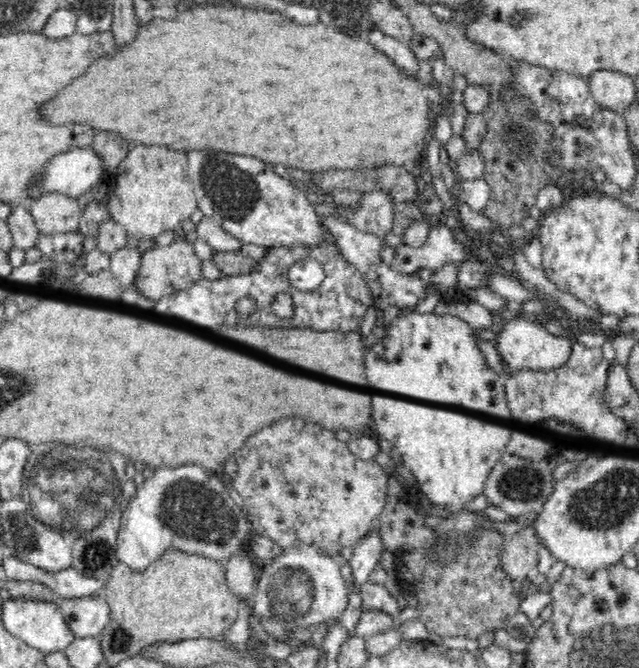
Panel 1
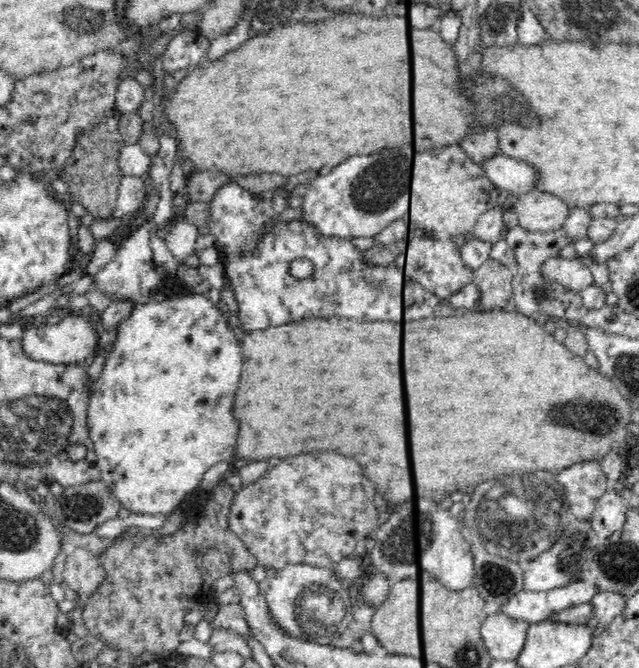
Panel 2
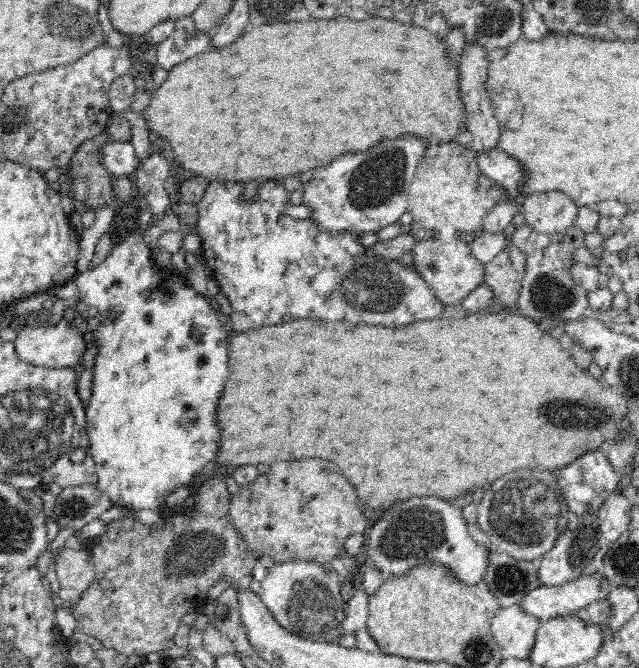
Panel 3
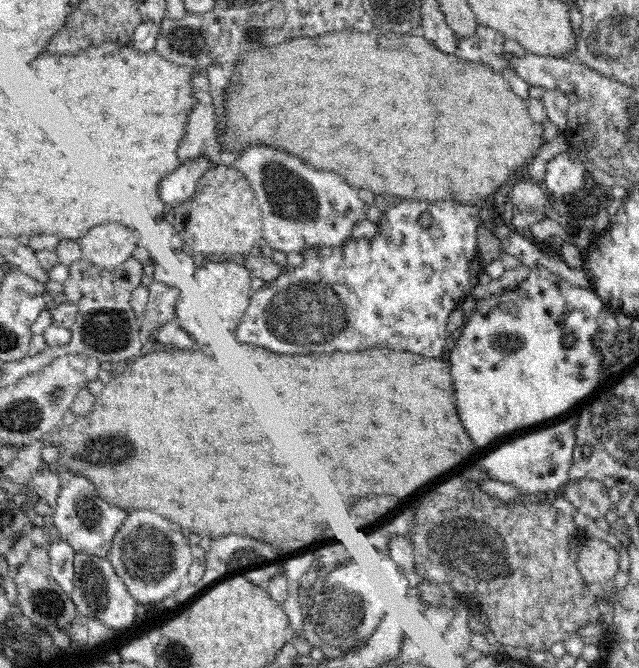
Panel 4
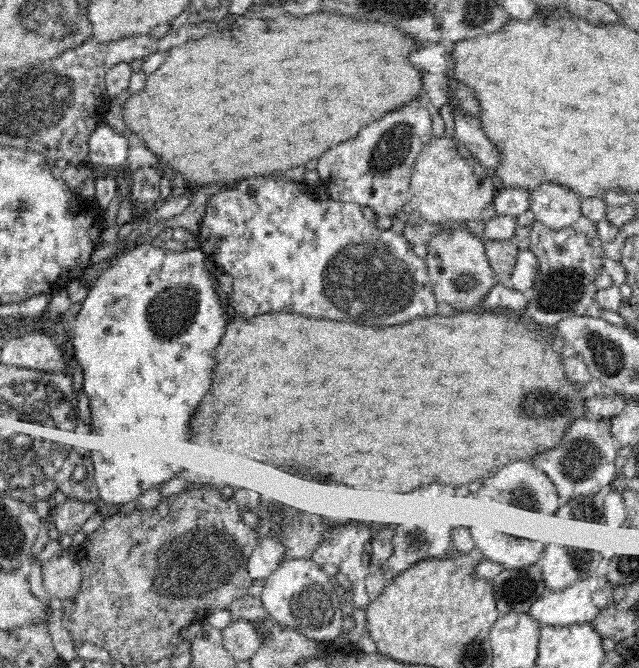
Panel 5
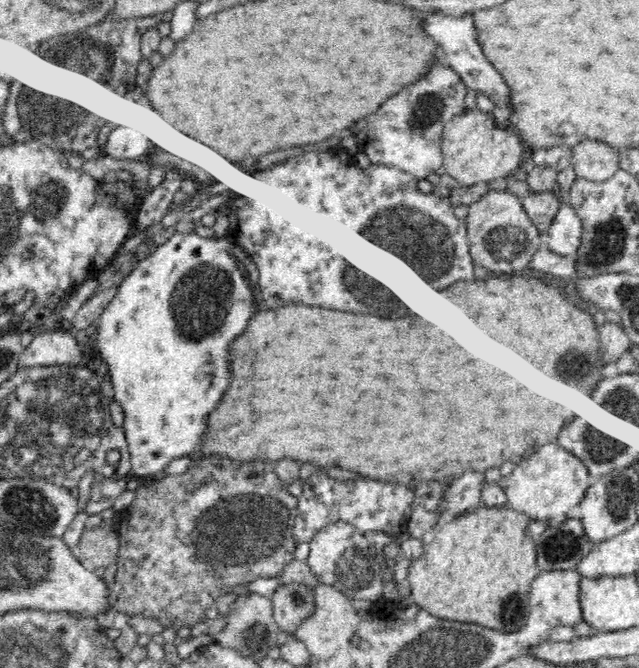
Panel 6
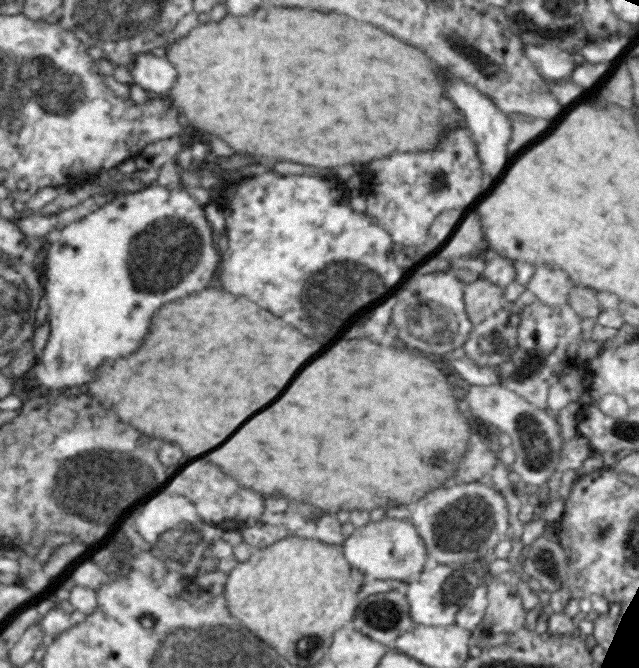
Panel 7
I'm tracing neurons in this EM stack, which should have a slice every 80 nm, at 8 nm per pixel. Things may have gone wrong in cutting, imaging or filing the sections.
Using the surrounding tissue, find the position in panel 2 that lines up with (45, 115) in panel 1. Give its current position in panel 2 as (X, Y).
(552, 125)

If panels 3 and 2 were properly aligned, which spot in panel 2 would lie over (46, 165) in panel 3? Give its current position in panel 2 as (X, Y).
(50, 165)

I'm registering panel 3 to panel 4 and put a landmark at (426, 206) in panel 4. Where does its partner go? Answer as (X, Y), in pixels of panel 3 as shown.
(250, 187)

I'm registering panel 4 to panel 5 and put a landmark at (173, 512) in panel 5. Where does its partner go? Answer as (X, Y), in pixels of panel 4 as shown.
(489, 496)

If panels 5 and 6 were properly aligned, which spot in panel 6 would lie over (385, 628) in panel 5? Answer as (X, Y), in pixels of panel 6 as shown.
(425, 591)

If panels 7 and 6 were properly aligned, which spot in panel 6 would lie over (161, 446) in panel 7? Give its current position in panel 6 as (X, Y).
(278, 473)

